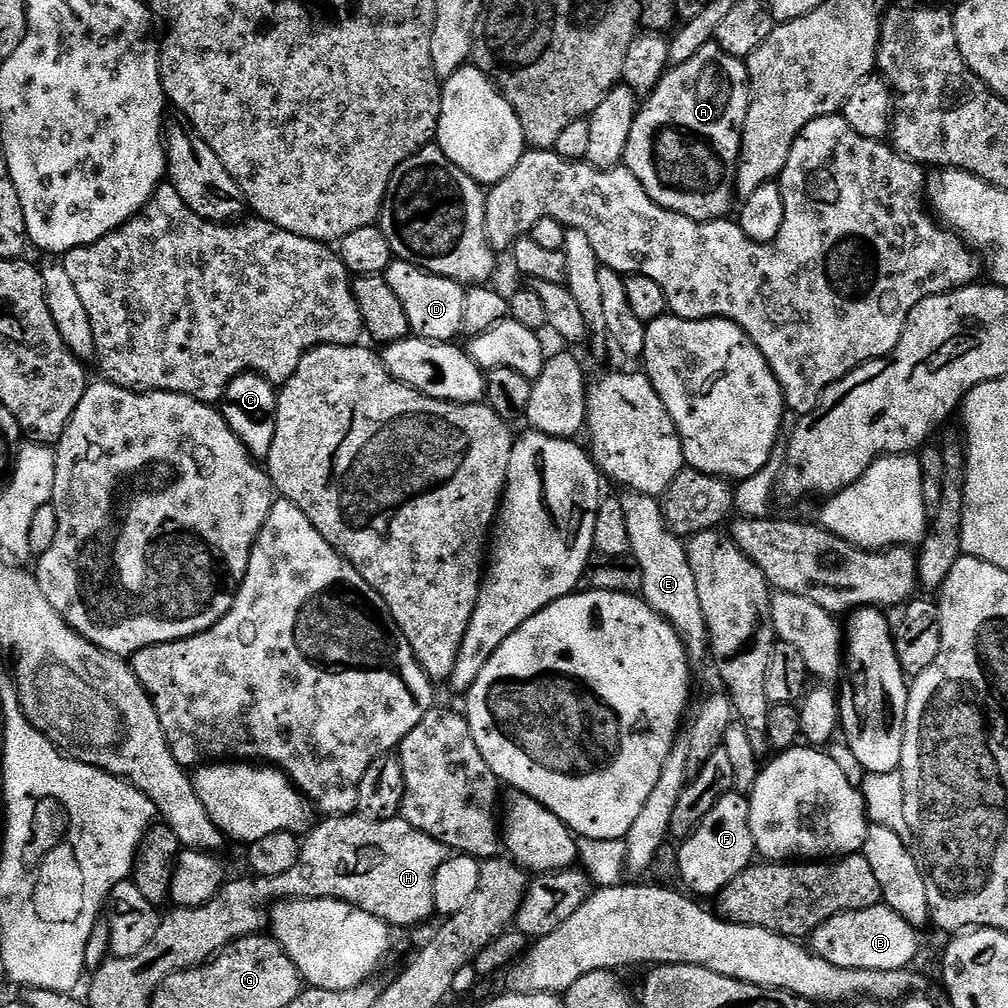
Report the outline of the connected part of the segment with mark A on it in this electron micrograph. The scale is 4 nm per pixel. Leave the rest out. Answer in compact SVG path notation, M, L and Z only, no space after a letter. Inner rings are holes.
M715 42L702 46L702 50L698 50L698 54L694 54L694 58L690 58L690 62L677 64L671 70L665 72L651 96L639 105L634 118L634 130L630 130L630 138L626 142L626 154L622 161L623 167L628 168L630 174L634 174L634 178L638 178L638 182L642 182L642 190L646 190L646 194L650 194L650 198L654 198L654 202L658 202L658 206L682 214L691 220L725 219L729 215L728 211L732 208L732 200L734 201L736 196L736 167L740 164L740 143L742 142L742 130L748 113L749 99L750 81L748 79L747 63L743 59L732 57L726 51L720 49Z

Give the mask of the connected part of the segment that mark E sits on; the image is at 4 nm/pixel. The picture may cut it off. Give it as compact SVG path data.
M628 490L619 499L626 514L626 530L630 533L630 555L642 566L642 599L672 625L689 657L707 657L710 652L708 627L706 618L702 618L702 602L698 602L698 585L694 582L694 570L690 570L685 541L664 525L657 497Z

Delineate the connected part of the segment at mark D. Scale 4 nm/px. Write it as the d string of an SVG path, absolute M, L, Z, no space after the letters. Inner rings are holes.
M396 258L384 271L383 278L390 282L390 290L402 301L406 318L410 318L411 335L421 336L434 342L452 342L462 333L462 302L465 285L450 278L442 278Z

